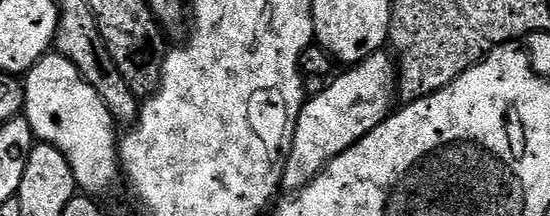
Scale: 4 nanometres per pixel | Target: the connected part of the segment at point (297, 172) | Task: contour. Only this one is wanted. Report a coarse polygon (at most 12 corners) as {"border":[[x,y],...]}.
{"border":[[385,51],[299,111],[286,190],[311,184],[394,108]]}

